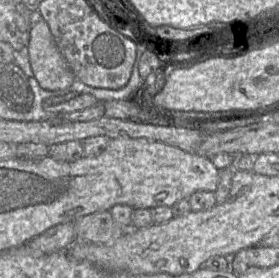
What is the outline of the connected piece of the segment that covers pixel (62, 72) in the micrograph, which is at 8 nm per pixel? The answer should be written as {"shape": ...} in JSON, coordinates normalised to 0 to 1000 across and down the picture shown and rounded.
{"shape":[[[158,68],[111,94],[100,198],[118,273],[154,320],[240,320],[269,288]]]}

